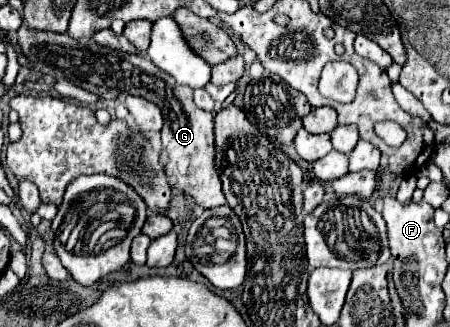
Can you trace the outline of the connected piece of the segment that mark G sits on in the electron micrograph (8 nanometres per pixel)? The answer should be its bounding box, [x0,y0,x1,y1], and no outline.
[17,26,225,210]

